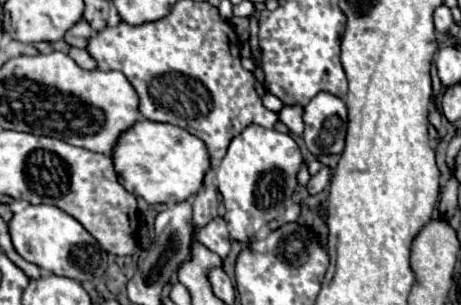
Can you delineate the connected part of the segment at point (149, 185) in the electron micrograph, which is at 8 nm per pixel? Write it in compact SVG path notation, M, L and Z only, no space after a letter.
M147 119L137 121L119 137L111 159L121 185L147 203L181 203L189 199L203 187L203 177L211 165L207 147L195 135L187 133L187 129Z

